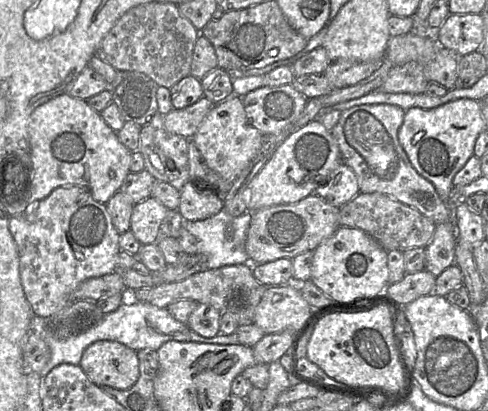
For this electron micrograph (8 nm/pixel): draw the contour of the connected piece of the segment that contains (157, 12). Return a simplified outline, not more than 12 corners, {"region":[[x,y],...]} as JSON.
{"region":[[177,4],[130,8],[96,56],[171,88],[200,33]]}

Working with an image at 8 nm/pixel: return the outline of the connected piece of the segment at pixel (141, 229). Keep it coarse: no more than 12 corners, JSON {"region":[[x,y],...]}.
{"region":[[150,196],[134,205],[130,231],[157,243],[166,206]]}

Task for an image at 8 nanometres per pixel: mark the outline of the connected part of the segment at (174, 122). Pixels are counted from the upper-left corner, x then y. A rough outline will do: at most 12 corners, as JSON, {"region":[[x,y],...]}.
{"region":[[207,97],[164,115],[165,128],[191,139],[215,104]]}

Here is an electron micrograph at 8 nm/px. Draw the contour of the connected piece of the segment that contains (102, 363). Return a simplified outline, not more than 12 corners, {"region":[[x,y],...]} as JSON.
{"region":[[111,340],[89,345],[79,366],[95,385],[130,389],[137,351]]}

